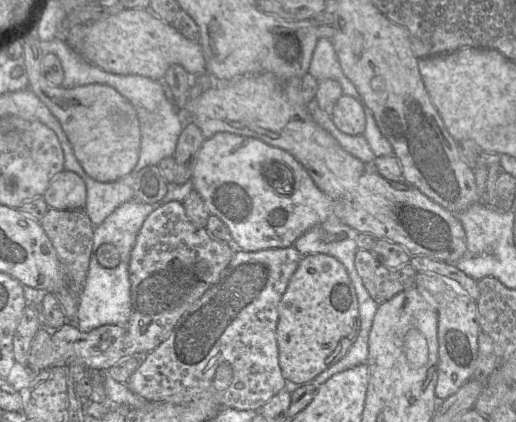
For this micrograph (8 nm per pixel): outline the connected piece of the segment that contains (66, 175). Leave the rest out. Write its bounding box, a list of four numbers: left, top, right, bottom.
[43,171,86,209]

